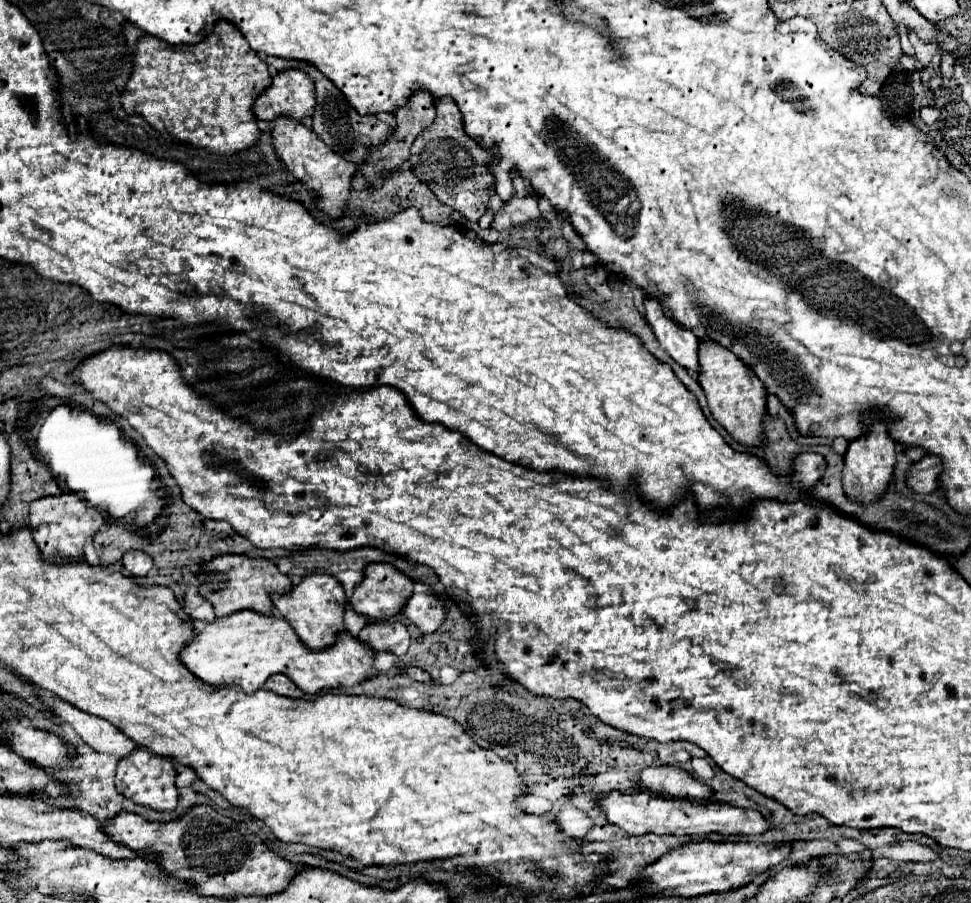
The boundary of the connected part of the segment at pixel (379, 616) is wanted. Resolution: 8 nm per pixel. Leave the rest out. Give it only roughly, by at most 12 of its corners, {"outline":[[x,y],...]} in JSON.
{"outline":[[370,564],[350,598],[358,614],[400,614],[414,580],[390,564]]}

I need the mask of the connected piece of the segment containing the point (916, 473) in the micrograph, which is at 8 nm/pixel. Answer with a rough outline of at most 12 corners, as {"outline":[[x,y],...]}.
{"outline":[[924,456],[906,472],[906,484],[918,494],[938,486],[942,460]]}

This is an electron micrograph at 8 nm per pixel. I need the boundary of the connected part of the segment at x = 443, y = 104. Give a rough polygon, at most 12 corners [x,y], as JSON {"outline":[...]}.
{"outline":[[452,98],[414,142],[410,170],[476,222],[490,152],[462,128]]}

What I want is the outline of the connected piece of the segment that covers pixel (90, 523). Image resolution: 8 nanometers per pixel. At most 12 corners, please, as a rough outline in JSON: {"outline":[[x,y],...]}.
{"outline":[[76,494],[30,506],[30,532],[48,562],[84,560],[106,524]]}

